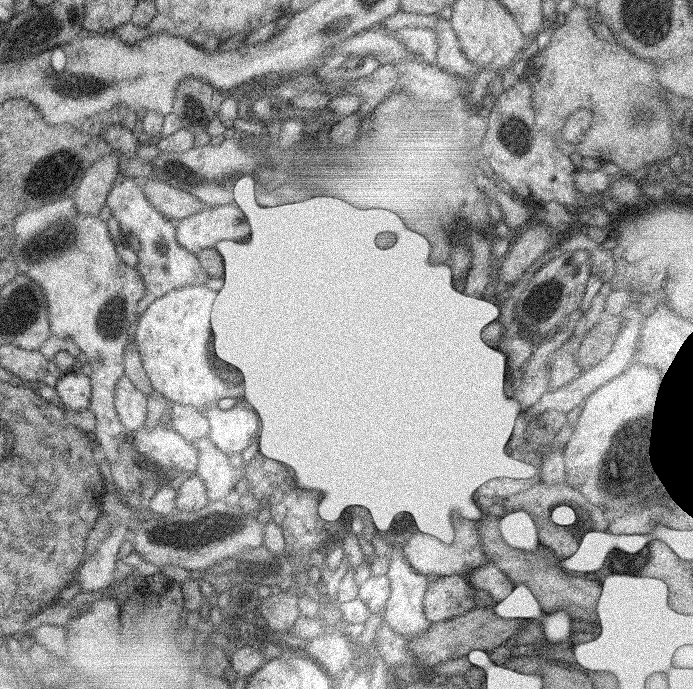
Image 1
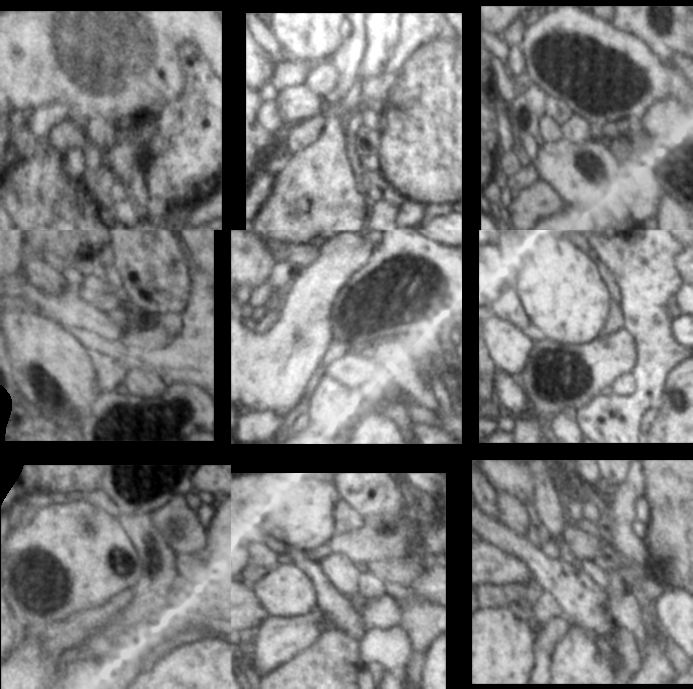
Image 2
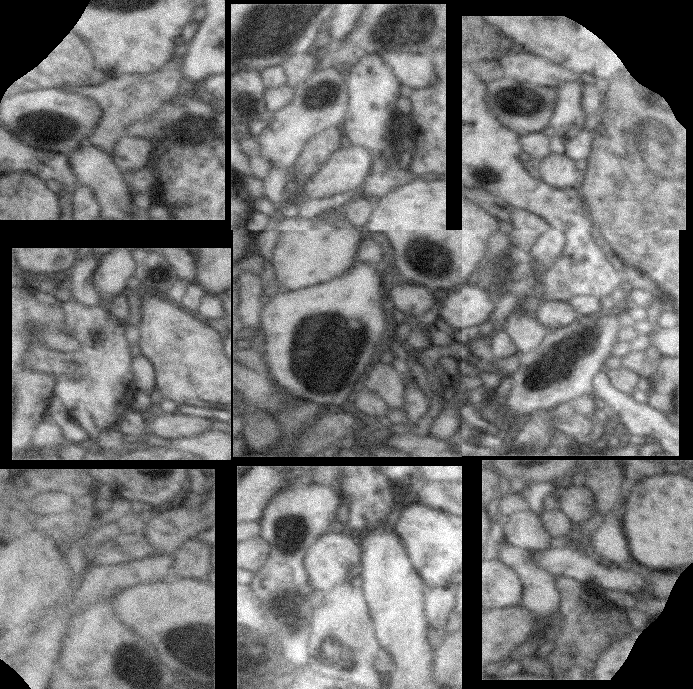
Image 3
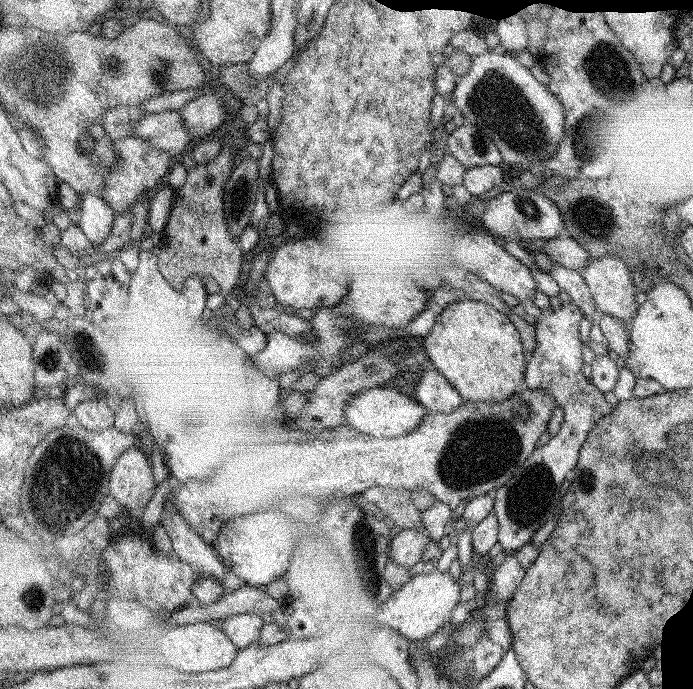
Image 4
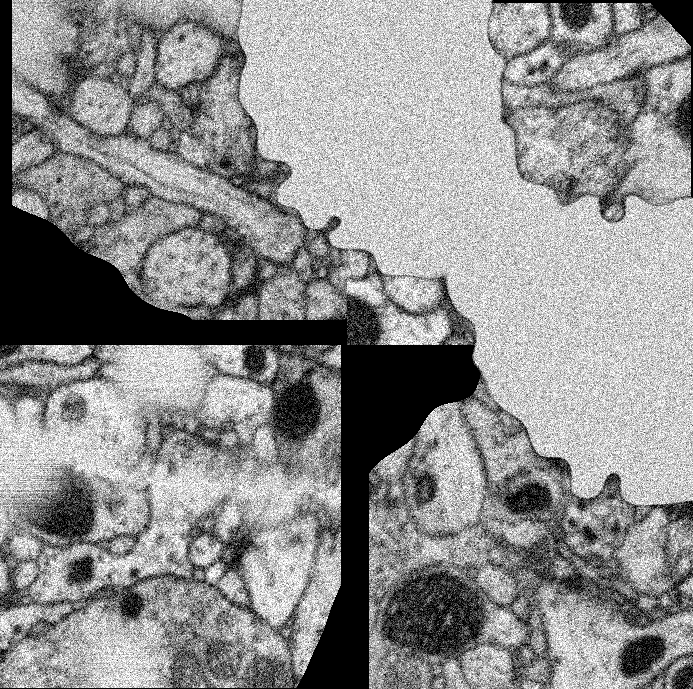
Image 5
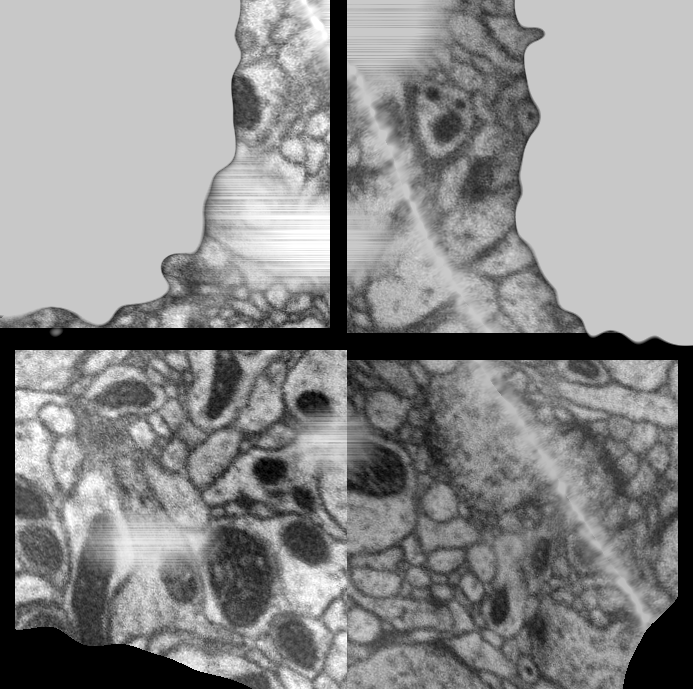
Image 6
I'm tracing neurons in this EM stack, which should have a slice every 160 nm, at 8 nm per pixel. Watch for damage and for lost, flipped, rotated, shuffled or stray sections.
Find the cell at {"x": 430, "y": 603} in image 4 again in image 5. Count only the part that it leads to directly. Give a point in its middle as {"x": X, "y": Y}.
{"x": 264, "y": 231}

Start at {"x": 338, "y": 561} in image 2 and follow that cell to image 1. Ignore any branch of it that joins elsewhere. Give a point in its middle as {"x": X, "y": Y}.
{"x": 374, "y": 592}

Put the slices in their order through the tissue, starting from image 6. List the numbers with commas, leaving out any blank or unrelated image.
6, 1, 3, 2, 5, 4

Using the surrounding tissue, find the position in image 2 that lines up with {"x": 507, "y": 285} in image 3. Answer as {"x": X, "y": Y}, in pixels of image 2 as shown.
{"x": 563, "y": 381}

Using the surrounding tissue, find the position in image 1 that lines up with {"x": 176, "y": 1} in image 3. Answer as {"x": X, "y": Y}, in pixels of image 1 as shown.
{"x": 205, "y": 5}

